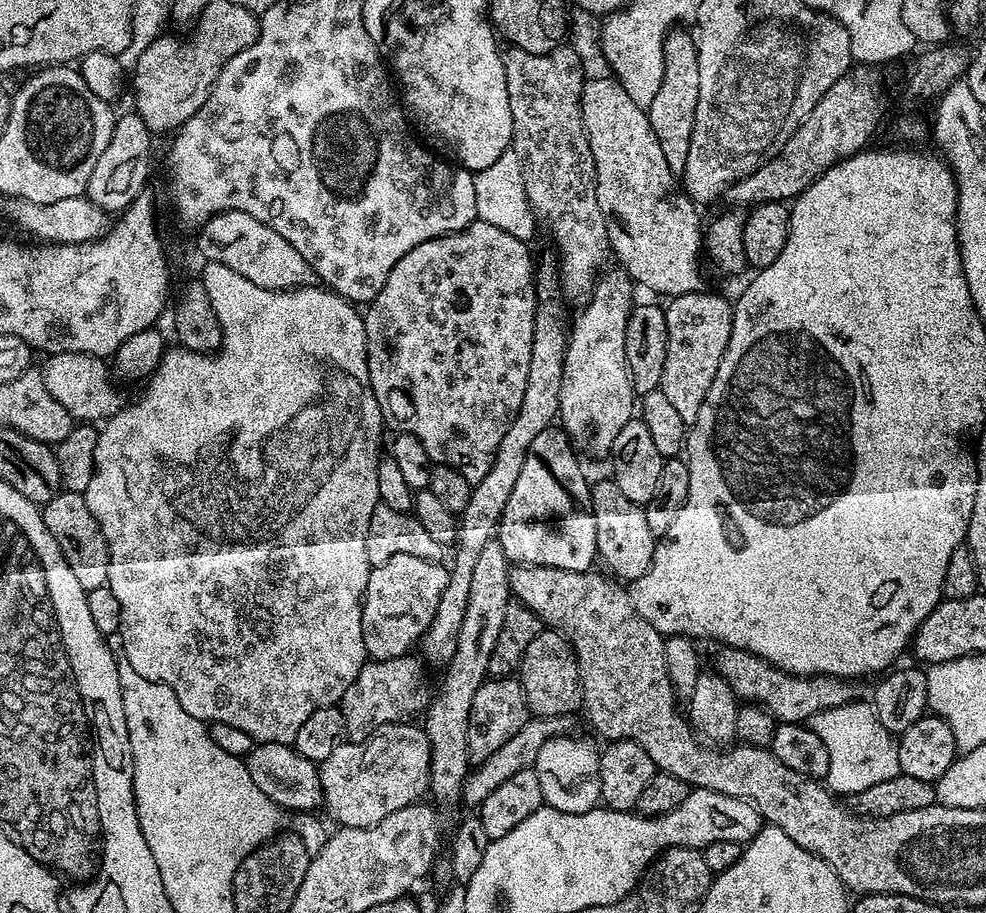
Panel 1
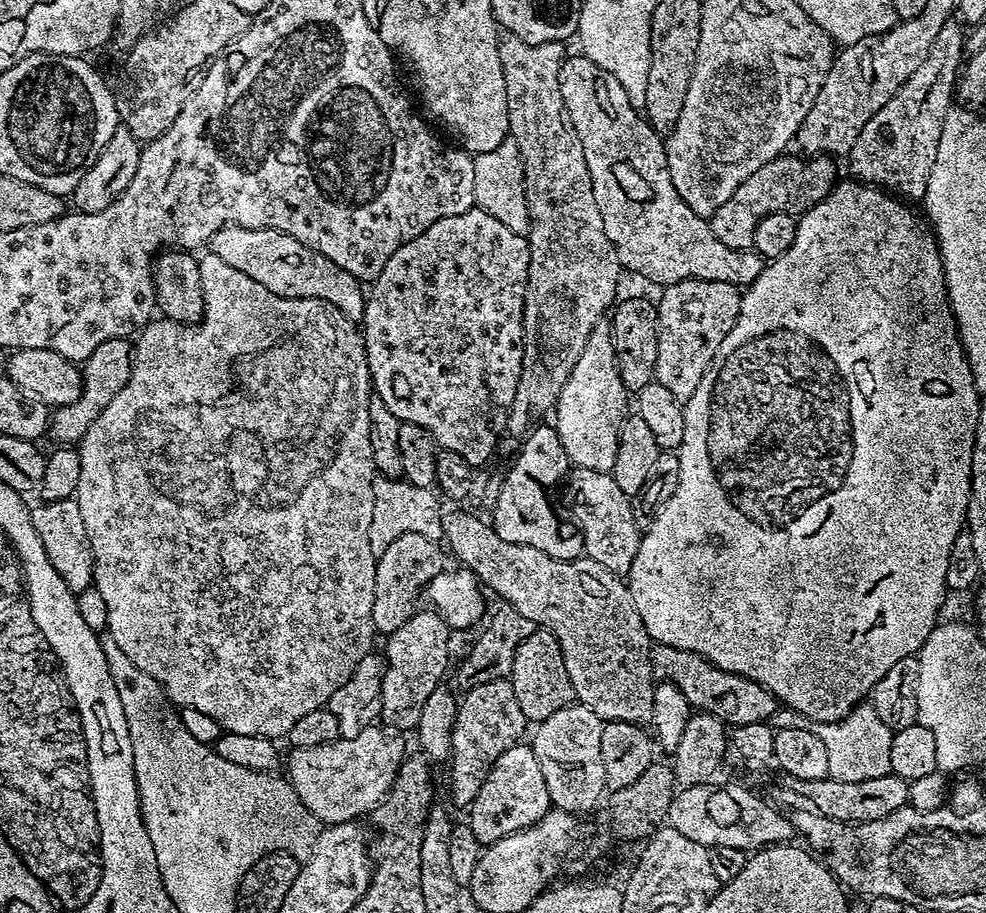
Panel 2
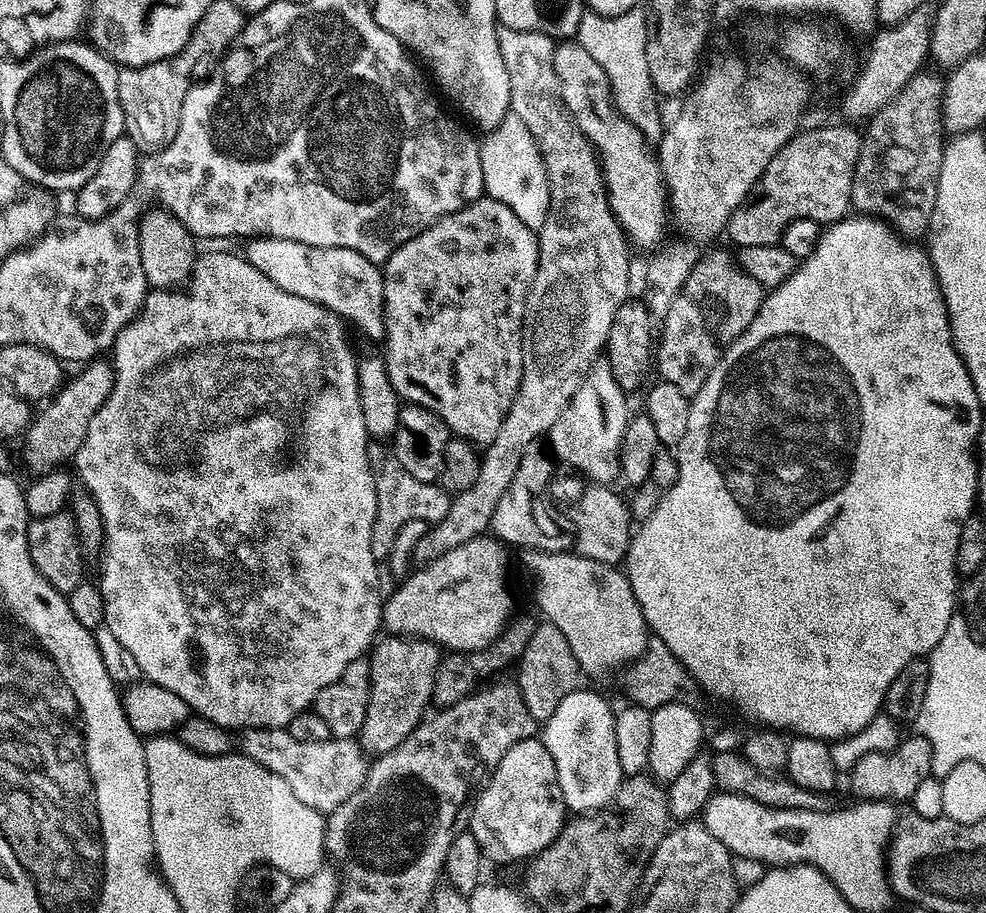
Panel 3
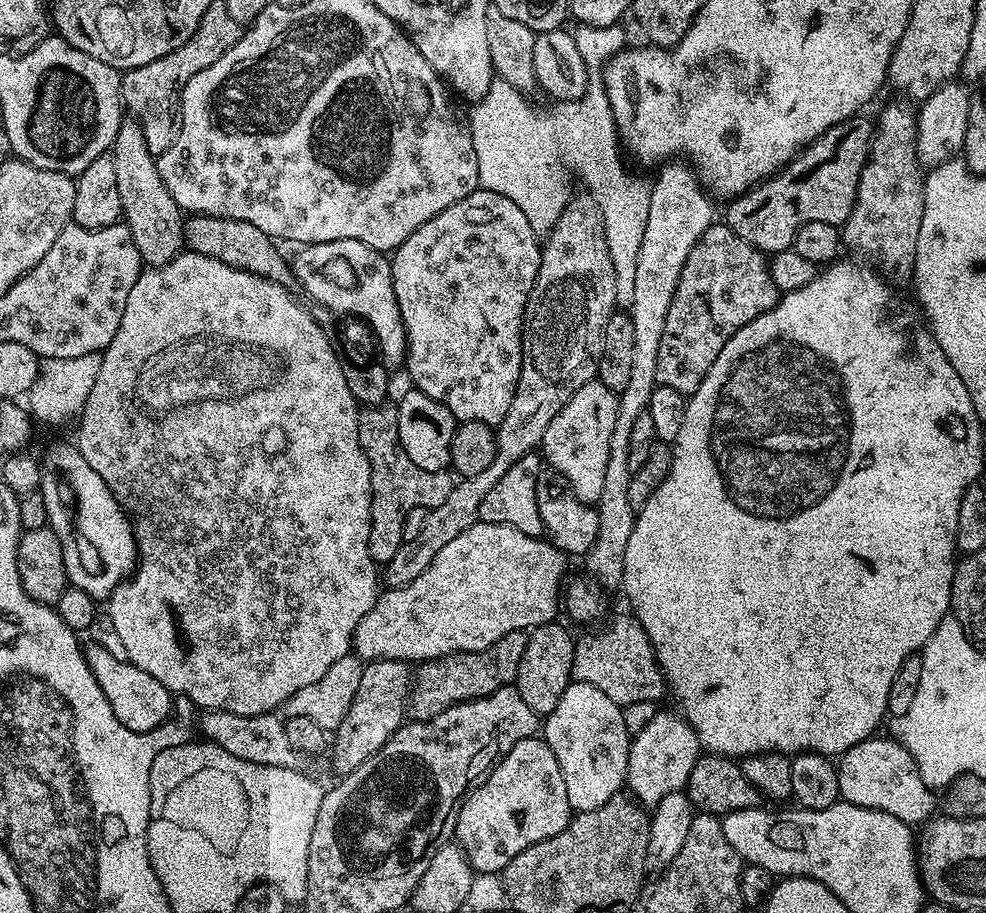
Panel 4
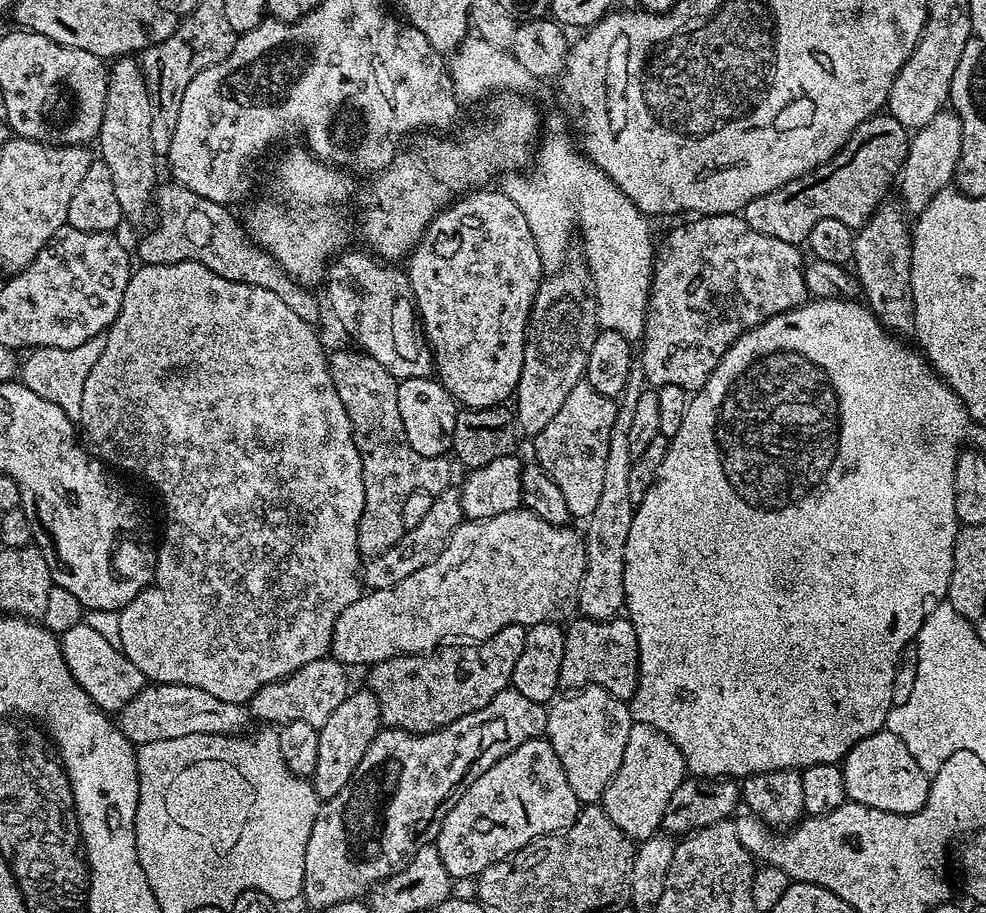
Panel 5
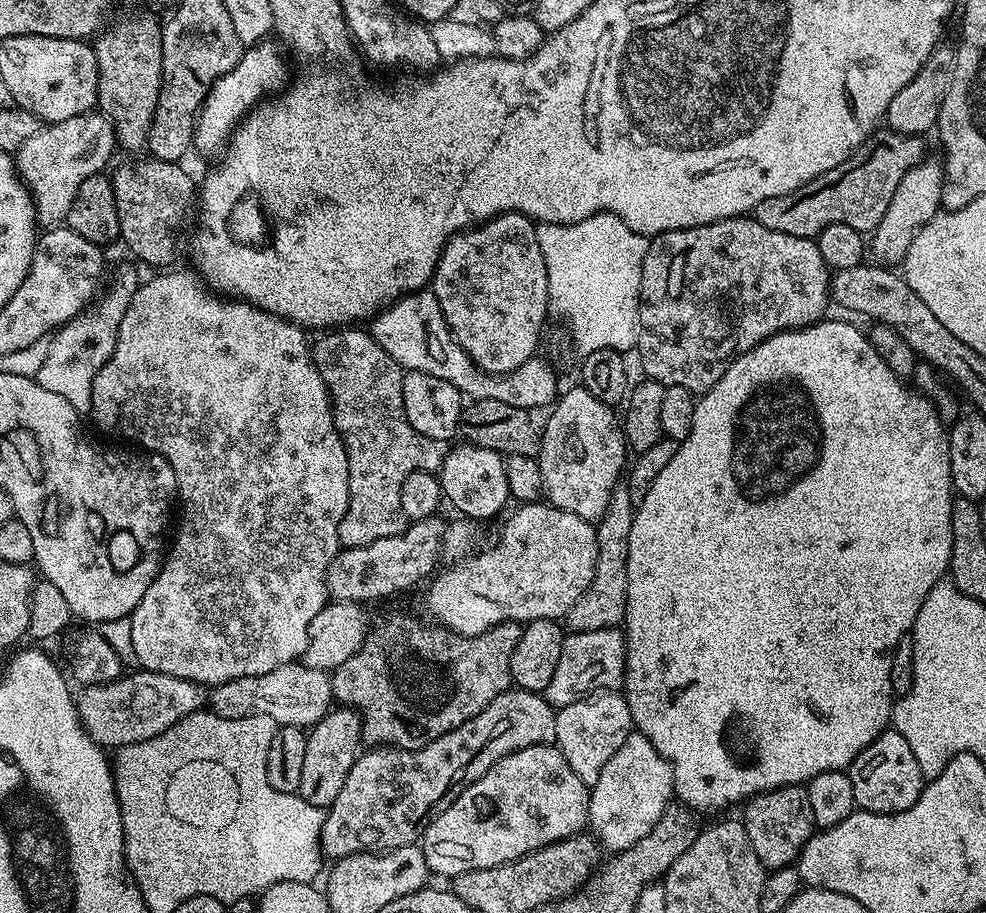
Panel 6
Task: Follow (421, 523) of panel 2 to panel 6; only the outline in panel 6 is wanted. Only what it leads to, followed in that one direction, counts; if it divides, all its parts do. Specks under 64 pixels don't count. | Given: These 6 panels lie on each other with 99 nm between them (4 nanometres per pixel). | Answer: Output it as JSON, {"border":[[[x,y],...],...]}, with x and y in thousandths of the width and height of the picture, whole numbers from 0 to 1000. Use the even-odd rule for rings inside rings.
{"border":[[[349,357],[344,361],[334,363],[325,373],[315,378],[314,384],[316,394],[320,399],[320,404],[325,406],[327,418],[333,428],[333,436],[337,439],[337,457],[341,463],[343,475],[347,480],[347,484],[351,488],[351,502],[353,503],[353,558],[345,573],[345,594],[349,600],[362,600],[363,598],[371,598],[375,594],[383,594],[383,589],[396,589],[404,587],[412,577],[412,566],[408,559],[408,528],[412,528],[412,524],[416,524],[416,519],[421,517],[437,517],[445,518],[448,506],[450,505],[451,487],[444,482],[437,482],[428,475],[424,475],[424,471],[420,471],[420,467],[416,467],[416,462],[412,458],[412,449],[408,445],[408,418],[410,417],[411,404],[406,402],[404,396],[400,396],[400,392],[396,392],[396,388],[391,388],[391,383],[387,383],[387,379],[383,379],[383,375],[376,368],[374,363],[367,360],[365,357]]]}

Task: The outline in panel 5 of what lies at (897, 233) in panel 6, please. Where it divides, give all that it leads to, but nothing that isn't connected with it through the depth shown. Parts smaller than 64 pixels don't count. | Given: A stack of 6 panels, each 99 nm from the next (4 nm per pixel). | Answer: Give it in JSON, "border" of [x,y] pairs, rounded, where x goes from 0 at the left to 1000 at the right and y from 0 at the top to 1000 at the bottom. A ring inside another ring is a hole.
{"border":[[[965,120],[947,125],[947,129],[943,129],[943,134],[939,134],[939,138],[930,140],[924,146],[921,168],[911,194],[914,215],[912,218],[915,220],[918,233],[932,234],[935,230],[939,230],[939,226],[943,226],[947,212],[951,212],[956,206],[960,206],[967,200],[972,173],[975,169],[976,136],[972,134],[970,124]]]}

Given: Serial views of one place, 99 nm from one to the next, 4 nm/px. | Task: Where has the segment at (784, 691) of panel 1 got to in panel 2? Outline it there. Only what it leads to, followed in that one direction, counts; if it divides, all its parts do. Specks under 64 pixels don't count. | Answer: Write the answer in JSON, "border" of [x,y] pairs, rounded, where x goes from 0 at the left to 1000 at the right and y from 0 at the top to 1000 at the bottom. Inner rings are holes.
{"border":[[[674,705],[668,706],[663,714],[663,732],[668,739],[669,736],[673,739],[670,742],[674,746],[688,750],[706,780],[719,780],[735,795],[774,793],[782,790],[782,784],[789,777],[787,762],[777,756],[777,751],[756,740],[732,734],[703,714],[693,714]]]}

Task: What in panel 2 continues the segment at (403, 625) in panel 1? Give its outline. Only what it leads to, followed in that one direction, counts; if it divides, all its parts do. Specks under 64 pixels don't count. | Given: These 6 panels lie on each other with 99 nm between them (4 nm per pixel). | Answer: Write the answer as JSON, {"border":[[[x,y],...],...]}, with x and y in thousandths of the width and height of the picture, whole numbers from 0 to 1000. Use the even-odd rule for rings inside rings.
{"border":[[[408,585],[408,589],[396,594],[389,606],[381,610],[377,671],[382,693],[392,694],[404,690],[417,675],[422,674],[422,660],[428,657],[434,639],[445,627],[451,625],[450,609],[451,601],[443,593],[431,589],[428,585]]]}

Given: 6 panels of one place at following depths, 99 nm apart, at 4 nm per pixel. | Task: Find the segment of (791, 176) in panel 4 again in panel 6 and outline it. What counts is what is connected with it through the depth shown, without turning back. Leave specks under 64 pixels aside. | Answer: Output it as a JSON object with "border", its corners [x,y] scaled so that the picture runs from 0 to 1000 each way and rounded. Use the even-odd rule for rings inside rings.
{"border":[[[904,142],[889,143],[876,154],[873,162],[866,164],[862,173],[858,173],[858,177],[846,182],[846,186],[817,199],[801,212],[769,221],[769,226],[765,229],[765,240],[773,248],[777,248],[777,252],[789,252],[789,256],[805,256],[809,261],[827,261],[834,252],[838,252],[838,248],[847,245],[866,248],[866,252],[883,256],[890,248],[890,243],[895,243],[895,234],[899,234],[899,226],[903,226],[903,217],[907,217],[907,208],[911,208],[911,199],[919,195],[924,184],[938,175],[937,153],[936,148],[917,149]]]}

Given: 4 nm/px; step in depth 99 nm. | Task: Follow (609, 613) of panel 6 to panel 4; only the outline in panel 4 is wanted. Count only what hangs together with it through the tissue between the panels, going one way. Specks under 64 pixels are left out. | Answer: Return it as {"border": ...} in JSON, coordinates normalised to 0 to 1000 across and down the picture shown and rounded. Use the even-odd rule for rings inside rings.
{"border":[[[694,177],[674,179],[668,185],[670,188],[666,191],[665,198],[660,198],[657,211],[659,235],[655,238],[655,256],[651,256],[647,291],[643,296],[643,322],[639,330],[639,345],[643,353],[643,393],[635,427],[627,432],[627,458],[623,458],[623,476],[619,479],[619,506],[615,506],[615,525],[611,527],[611,541],[603,553],[606,589],[594,610],[595,630],[614,646],[628,645],[633,639],[635,594],[639,594],[639,581],[643,581],[645,571],[646,562],[635,542],[642,519],[637,509],[639,470],[647,453],[656,451],[659,432],[667,423],[667,379],[671,379],[675,344],[680,342],[684,318],[688,318],[692,291],[696,283],[700,283],[700,274],[704,274],[708,261],[712,261],[712,256],[716,256],[718,249],[727,240],[723,216],[710,200],[707,189],[697,179],[690,179]]]}

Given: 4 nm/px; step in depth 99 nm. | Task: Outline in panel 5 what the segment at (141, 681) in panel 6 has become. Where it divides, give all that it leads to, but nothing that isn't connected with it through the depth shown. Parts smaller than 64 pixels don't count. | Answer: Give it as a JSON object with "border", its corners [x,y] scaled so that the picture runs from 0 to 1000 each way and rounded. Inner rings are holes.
{"border":[[[151,748],[120,780],[120,796],[135,817],[152,813],[168,813],[172,808],[189,808],[189,804],[225,804],[238,806],[246,803],[254,790],[248,772],[225,769],[201,751]]]}

